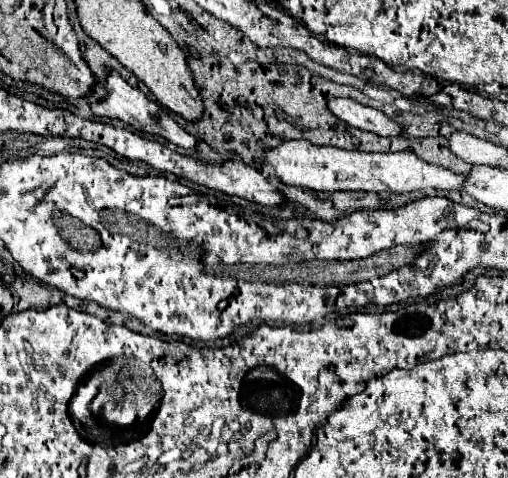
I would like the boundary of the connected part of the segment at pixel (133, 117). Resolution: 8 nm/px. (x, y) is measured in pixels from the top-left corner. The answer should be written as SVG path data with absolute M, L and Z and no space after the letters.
M108 69L108 75L106 75L106 97L100 99L100 103L90 103L90 109L94 115L104 115L104 117L114 117L114 119L122 119L126 123L130 123L132 127L136 127L138 131L144 131L144 133L152 133L152 135L160 135L168 141L172 141L174 145L178 147L184 147L184 149L192 149L196 145L196 137L188 135L168 113L164 113L164 109L160 105L156 105L154 101L146 99L146 95L136 89L136 87L130 87L122 77L120 73L116 73L114 69Z

